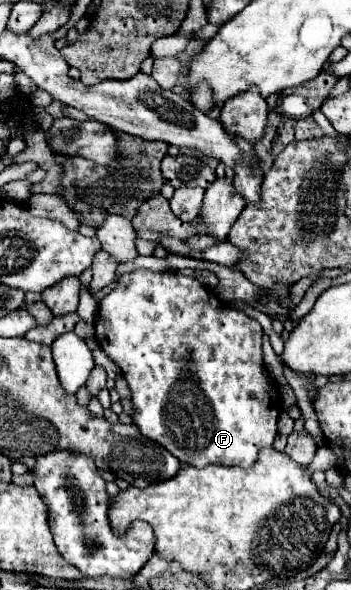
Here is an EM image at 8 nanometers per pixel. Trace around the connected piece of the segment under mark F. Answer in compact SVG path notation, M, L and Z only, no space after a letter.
M139 268L133 272L123 274L117 280L117 286L99 302L99 316L95 322L95 338L105 350L105 354L121 368L123 378L129 384L131 390L131 402L133 402L133 424L141 430L143 436L159 442L165 446L177 460L187 462L189 466L195 468L205 468L209 464L219 464L219 466L241 466L249 468L257 460L257 452L265 446L273 444L273 438L277 436L277 418L279 418L279 388L275 380L267 374L265 364L263 364L263 352L261 352L261 336L263 330L259 322L251 320L243 312L235 310L229 304L223 304L213 292L207 292L205 286L199 284L193 276L185 276L181 272L153 272L147 268Z

